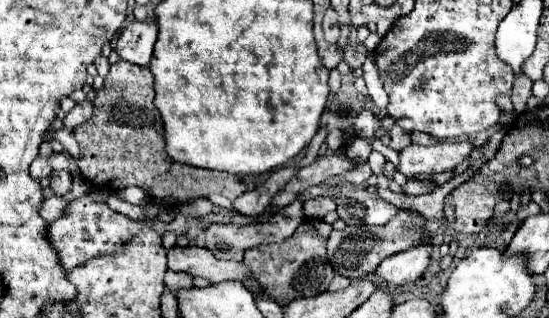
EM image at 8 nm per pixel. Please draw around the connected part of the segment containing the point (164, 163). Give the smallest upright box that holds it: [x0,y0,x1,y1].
[74,60,246,208]

